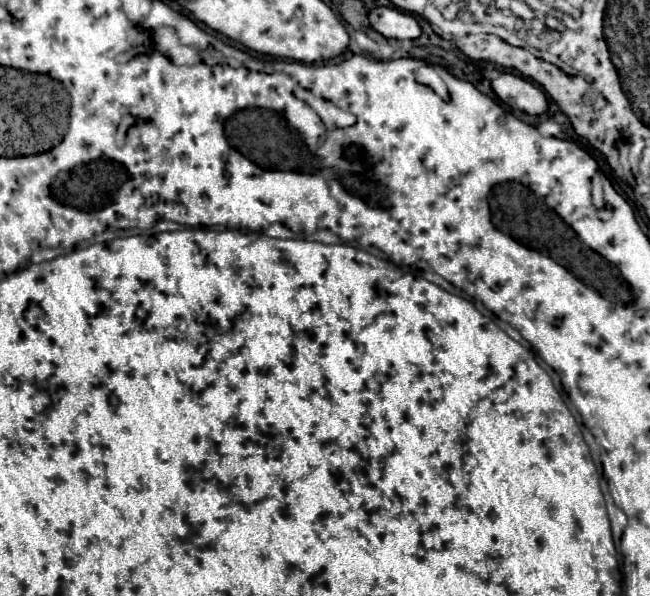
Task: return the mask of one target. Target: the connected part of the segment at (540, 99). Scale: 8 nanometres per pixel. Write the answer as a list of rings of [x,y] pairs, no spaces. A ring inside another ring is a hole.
[[[501,72],[491,82],[491,88],[511,108],[523,110],[527,114],[541,114],[547,110],[547,100],[543,90],[517,74]]]

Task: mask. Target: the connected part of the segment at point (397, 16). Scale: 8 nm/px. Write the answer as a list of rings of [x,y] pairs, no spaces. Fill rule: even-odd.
[[[387,6],[373,8],[369,10],[369,22],[379,34],[387,38],[413,40],[421,36],[421,28],[417,20],[411,14],[401,12],[397,8],[387,8]]]

